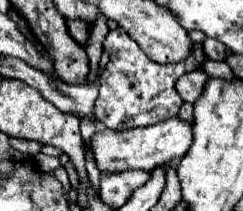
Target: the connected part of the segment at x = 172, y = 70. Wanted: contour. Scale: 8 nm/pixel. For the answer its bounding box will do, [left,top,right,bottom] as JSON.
[94,26,198,130]

